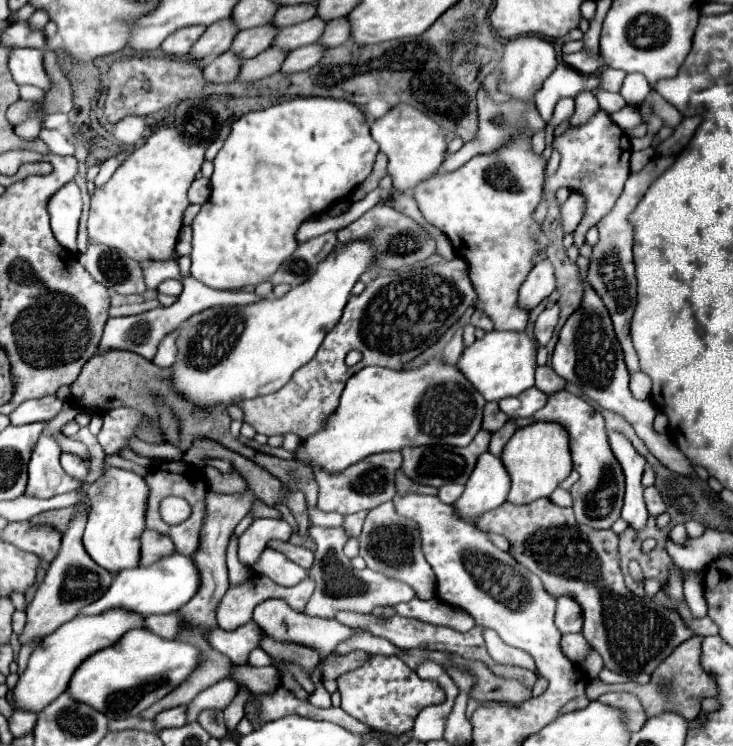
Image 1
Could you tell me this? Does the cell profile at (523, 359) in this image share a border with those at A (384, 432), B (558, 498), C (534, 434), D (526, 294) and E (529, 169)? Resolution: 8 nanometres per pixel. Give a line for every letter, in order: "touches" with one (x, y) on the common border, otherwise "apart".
A: touches (471, 383)
B: apart
C: apart
D: apart
E: touches (508, 330)

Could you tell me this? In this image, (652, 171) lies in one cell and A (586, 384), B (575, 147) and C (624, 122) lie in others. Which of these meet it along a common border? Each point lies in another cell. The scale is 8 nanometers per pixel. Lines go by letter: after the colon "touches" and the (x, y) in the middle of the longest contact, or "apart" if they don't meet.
A: touches (609, 317)
B: touches (615, 200)
C: apart

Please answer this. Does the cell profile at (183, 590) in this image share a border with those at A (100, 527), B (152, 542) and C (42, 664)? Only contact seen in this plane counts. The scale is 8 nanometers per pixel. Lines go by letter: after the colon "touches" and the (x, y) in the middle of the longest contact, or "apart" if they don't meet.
A: touches (126, 568)
B: touches (157, 560)
C: touches (112, 609)

